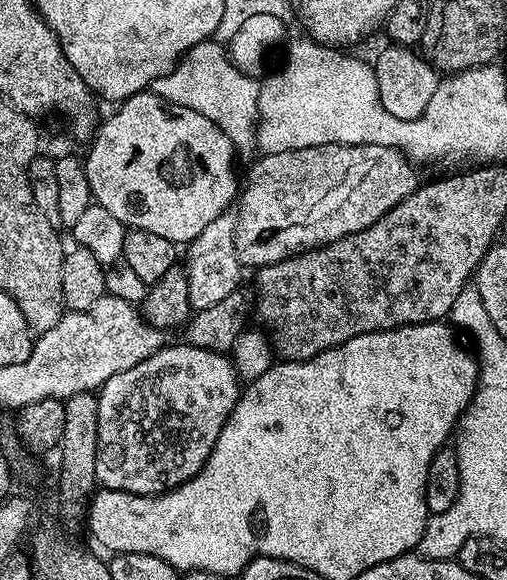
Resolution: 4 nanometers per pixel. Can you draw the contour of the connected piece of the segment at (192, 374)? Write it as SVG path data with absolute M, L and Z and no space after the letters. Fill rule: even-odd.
M188 341L180 342L175 344L174 347L172 345L161 347L151 357L139 361L139 365L131 365L131 369L123 369L123 373L115 373L115 377L111 377L109 382L105 384L103 388L105 396L102 394L99 402L102 408L107 409L113 415L117 415L117 420L113 423L114 429L117 430L117 436L110 441L109 448L106 451L104 448L97 452L97 482L102 488L111 491L126 491L132 495L160 495L166 488L178 487L191 477L195 477L199 473L199 469L203 469L211 449L215 449L215 441L219 441L219 433L231 417L243 387L237 378L237 369L228 354L192 347Z

